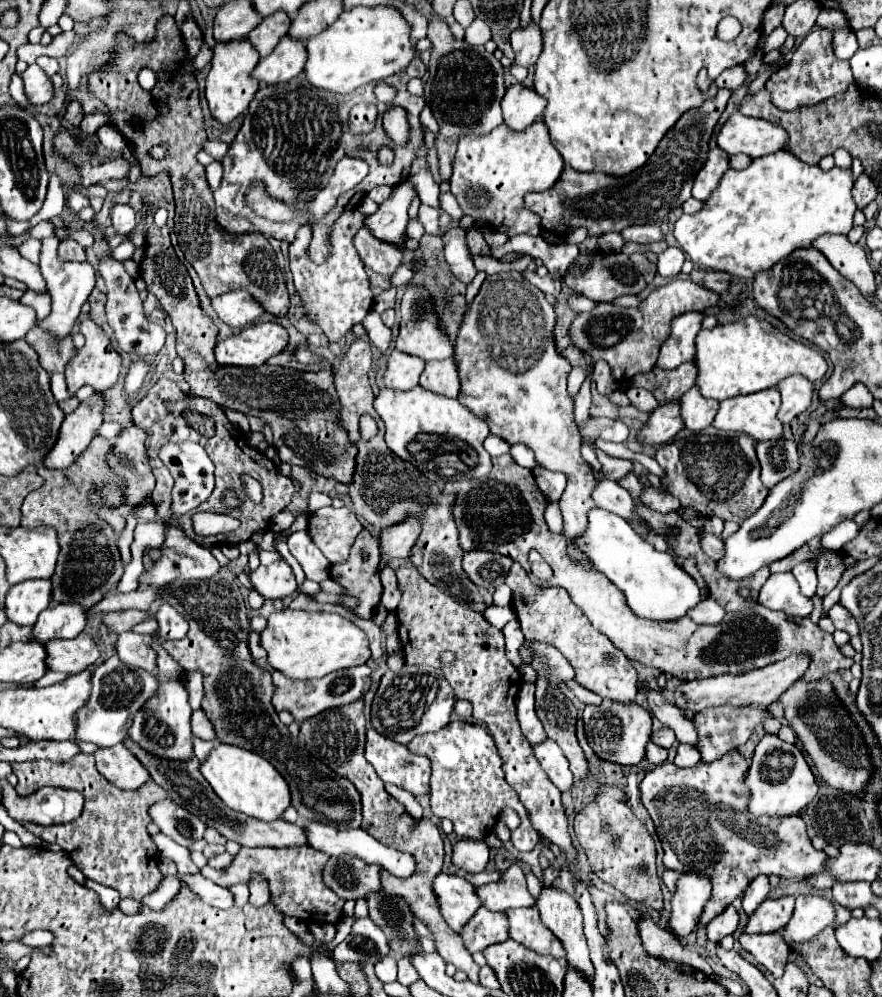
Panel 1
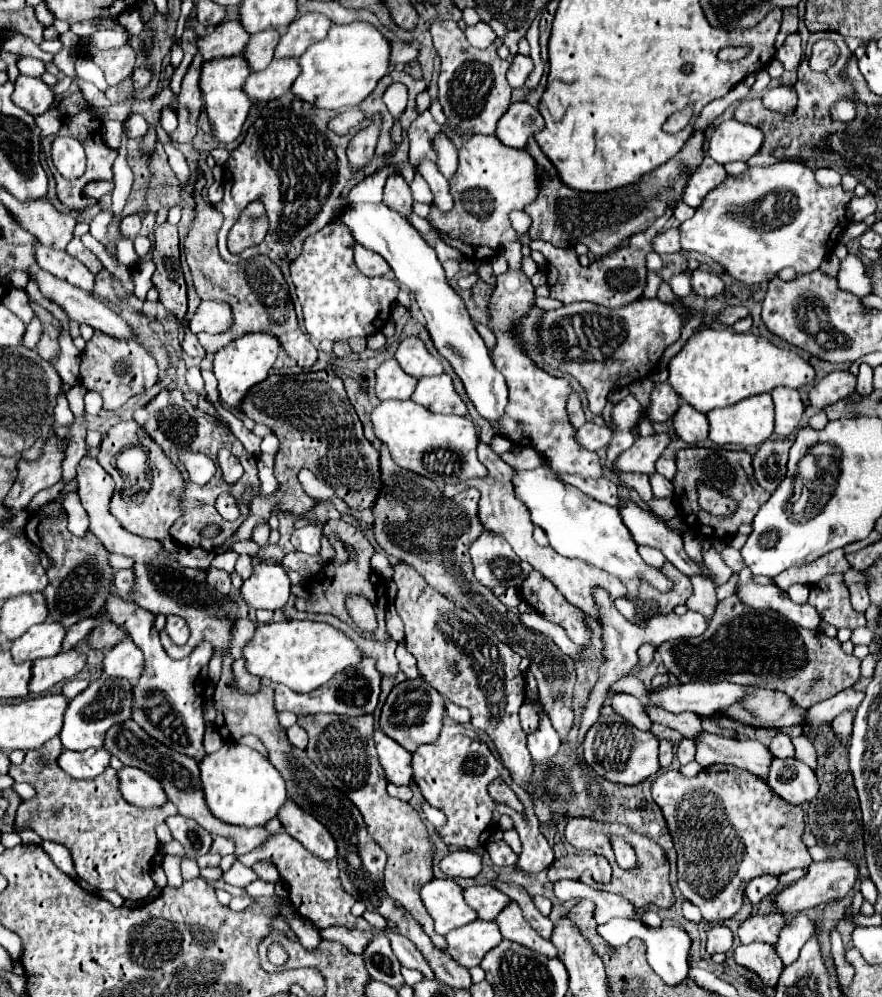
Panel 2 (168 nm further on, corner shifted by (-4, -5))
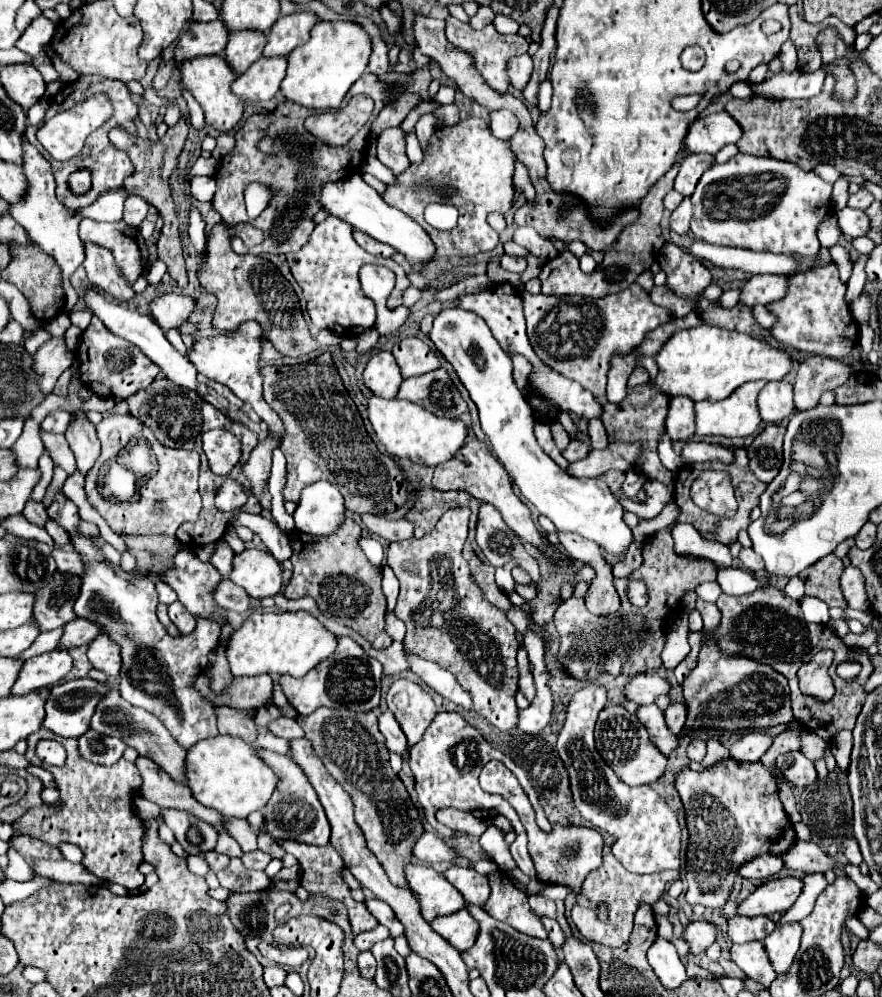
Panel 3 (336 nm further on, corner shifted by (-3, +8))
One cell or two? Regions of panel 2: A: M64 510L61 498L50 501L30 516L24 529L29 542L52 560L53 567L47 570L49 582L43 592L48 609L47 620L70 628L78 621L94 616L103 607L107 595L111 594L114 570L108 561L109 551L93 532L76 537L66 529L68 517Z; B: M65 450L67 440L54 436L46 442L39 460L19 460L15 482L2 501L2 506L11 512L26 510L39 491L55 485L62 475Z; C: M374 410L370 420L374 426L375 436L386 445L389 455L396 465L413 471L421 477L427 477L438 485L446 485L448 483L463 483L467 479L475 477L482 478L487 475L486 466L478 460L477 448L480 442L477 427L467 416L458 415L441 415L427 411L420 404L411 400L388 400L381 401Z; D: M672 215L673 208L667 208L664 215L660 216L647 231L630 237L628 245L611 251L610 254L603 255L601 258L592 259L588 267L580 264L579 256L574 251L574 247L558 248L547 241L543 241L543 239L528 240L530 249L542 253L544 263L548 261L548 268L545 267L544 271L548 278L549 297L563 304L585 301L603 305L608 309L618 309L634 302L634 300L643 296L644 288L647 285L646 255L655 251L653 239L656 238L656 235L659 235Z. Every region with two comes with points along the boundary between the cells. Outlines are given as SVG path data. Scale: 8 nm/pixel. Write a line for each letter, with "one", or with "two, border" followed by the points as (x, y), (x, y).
A: one
B: one
C: one
D: one

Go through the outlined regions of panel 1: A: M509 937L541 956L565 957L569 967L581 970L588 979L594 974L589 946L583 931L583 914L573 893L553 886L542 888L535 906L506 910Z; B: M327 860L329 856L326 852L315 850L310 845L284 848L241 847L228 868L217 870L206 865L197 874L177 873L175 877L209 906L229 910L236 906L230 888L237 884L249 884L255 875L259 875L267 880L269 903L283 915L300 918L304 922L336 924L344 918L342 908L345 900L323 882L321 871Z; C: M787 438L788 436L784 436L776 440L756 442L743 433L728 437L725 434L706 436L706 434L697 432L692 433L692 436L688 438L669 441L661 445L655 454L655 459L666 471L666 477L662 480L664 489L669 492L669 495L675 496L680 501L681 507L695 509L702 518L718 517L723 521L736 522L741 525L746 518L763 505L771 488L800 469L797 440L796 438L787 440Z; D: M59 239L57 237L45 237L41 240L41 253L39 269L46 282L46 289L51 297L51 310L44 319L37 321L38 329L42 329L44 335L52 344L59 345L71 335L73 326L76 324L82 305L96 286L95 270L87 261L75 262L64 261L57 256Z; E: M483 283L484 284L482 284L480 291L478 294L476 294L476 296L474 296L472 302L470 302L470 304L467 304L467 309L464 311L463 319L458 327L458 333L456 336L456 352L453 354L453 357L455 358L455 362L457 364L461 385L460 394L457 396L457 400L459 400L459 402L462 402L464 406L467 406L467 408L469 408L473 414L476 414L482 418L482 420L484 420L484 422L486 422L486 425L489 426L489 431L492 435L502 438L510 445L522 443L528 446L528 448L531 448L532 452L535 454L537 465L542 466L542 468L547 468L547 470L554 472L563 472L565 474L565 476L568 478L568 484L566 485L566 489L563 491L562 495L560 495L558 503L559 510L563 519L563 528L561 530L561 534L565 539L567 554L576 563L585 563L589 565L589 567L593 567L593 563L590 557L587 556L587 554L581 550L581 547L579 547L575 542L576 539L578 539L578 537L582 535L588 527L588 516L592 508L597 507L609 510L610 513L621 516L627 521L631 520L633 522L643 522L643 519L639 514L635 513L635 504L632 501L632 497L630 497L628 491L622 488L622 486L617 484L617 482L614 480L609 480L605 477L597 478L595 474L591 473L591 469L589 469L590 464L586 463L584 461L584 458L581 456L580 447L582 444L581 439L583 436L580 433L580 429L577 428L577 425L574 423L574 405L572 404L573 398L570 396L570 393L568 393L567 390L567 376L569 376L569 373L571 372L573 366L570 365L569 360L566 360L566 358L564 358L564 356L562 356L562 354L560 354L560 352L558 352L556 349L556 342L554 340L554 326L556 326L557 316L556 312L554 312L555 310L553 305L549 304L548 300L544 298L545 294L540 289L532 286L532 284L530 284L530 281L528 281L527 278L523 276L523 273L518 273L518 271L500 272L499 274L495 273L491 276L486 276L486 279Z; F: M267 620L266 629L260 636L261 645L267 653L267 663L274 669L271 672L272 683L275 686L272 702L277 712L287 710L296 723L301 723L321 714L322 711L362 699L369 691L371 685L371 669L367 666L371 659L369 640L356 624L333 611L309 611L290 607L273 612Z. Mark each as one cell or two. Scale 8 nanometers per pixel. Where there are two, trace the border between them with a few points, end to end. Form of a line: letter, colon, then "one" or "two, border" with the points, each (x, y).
A: two, border (535, 905), (539, 912), (539, 919), (563, 945), (565, 957)
B: two, border (199, 873), (212, 879), (222, 887), (229, 889)
C: two, border (757, 442), (754, 448), (760, 467), (759, 478), (769, 490)
D: one
E: two, border (595, 476), (593, 487), (590, 491), (590, 497), (595, 506)
F: two, border (366, 664), (337, 669), (313, 679), (288, 677), (274, 669)

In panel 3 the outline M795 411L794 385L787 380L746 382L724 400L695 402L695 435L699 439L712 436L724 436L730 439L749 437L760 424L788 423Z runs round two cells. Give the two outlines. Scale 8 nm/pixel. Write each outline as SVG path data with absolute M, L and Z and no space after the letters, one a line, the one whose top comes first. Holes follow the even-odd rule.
M770 380L758 394L758 410L763 424L786 424L796 411L794 385L787 380Z
M766 380L746 382L724 400L695 402L695 435L697 438L705 439L712 436L724 436L731 439L752 435L756 428L763 424L761 413L758 410L758 394L765 387L765 384L767 384Z

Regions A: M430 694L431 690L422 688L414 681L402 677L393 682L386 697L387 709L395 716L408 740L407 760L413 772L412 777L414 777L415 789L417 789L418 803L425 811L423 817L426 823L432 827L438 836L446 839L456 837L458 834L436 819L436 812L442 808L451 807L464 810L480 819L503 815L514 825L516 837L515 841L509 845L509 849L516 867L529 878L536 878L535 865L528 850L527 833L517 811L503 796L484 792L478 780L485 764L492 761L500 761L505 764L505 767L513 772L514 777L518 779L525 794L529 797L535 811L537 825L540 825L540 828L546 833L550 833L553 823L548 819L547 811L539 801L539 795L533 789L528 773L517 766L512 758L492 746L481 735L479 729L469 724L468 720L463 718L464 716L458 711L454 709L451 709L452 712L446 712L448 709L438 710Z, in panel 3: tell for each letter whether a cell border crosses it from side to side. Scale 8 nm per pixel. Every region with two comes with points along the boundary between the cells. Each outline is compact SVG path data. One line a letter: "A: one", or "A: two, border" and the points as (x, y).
A: two, border (439, 710), (430, 721), (422, 736), (409, 747)

